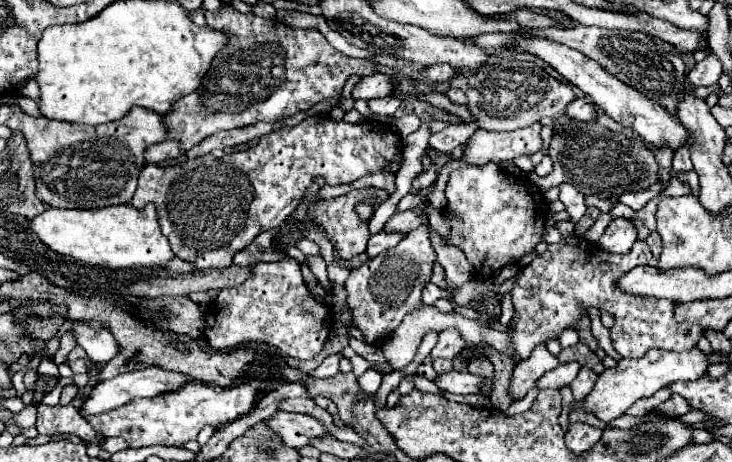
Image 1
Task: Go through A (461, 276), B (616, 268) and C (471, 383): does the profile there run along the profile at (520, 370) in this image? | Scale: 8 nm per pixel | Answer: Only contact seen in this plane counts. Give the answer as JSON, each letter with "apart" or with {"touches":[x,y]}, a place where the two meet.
{"A":"apart","B":{"touches":[533,349]},"C":"apart"}

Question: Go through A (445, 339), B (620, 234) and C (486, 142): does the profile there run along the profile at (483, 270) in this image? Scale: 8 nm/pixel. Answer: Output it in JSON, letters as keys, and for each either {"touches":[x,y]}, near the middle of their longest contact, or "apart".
{"A":"apart","B":"apart","C":{"touches":[484,164]}}

